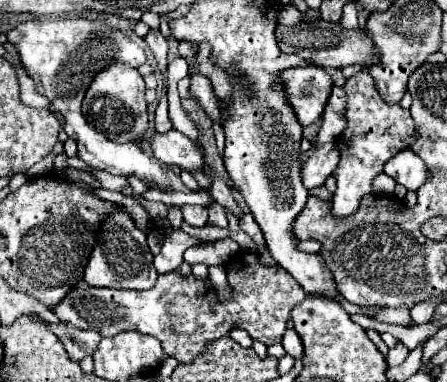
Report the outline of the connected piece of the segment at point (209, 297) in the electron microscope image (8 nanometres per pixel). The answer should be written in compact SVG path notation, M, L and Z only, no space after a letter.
M245 249L237 251L231 257L231 261L225 265L225 269L227 269L227 281L231 289L231 297L227 301L217 299L215 285L209 279L203 281L203 279L195 279L193 275L181 277L179 271L173 271L173 273L159 275L155 287L147 291L97 289L97 287L87 285L85 281L79 281L53 311L61 321L67 321L79 329L93 329L103 337L113 337L123 331L137 331L137 333L153 335L161 341L165 353L169 353L169 357L177 359L179 363L193 363L199 355L205 353L207 343L227 335L235 327L245 329L255 341L261 341L267 347L281 343L281 337L287 329L287 321L291 319L291 309L305 299L301 285L293 277L289 277L285 269L275 267L275 265L263 265L255 251L245 251Z

